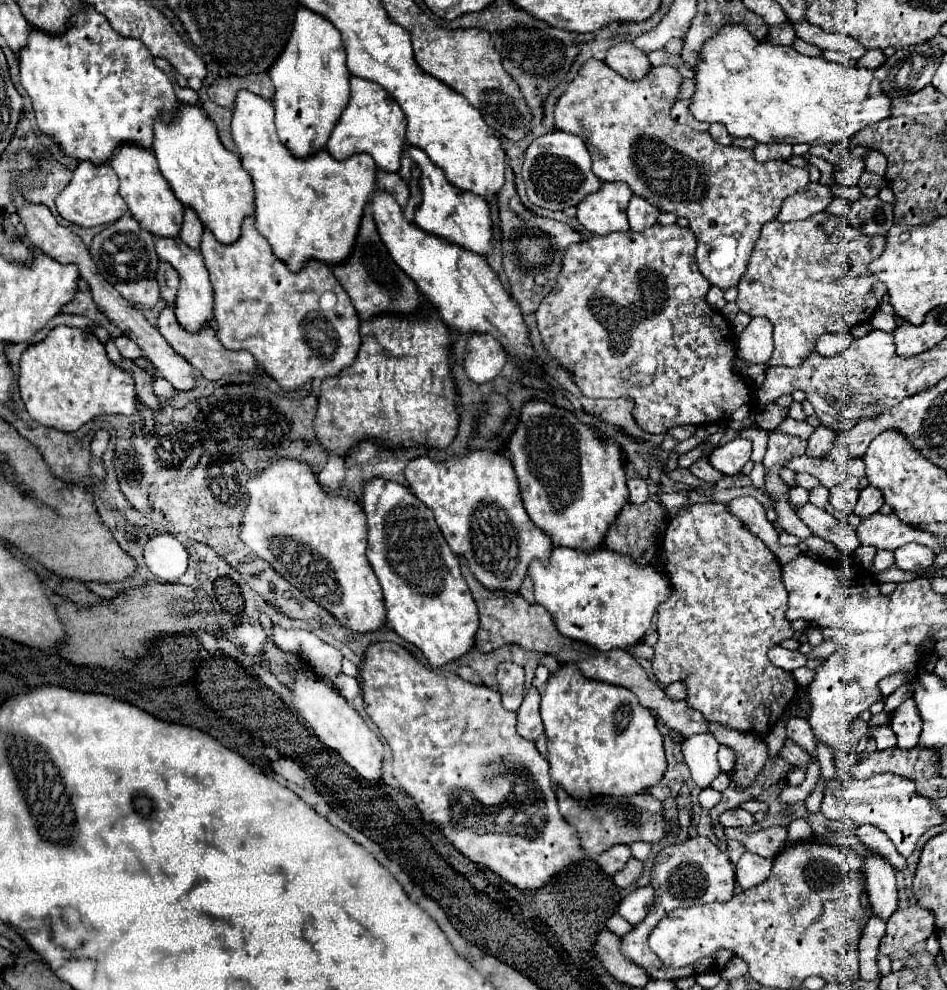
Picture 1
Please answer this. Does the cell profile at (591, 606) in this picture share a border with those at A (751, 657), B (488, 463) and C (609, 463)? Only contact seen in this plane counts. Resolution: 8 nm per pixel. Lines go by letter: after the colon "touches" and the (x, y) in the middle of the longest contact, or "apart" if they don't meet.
A: touches (663, 602)
B: touches (538, 559)
C: touches (577, 548)

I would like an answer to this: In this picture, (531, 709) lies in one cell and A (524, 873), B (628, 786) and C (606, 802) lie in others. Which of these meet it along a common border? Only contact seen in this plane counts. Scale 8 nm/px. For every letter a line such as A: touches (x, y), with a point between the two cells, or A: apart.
A: touches (517, 730)
B: touches (540, 714)
C: apart

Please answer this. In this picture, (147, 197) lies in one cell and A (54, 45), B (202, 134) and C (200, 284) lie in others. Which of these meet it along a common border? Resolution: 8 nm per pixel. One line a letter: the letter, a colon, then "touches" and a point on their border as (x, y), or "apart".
A: touches (127, 142)
B: touches (165, 177)
C: touches (169, 236)

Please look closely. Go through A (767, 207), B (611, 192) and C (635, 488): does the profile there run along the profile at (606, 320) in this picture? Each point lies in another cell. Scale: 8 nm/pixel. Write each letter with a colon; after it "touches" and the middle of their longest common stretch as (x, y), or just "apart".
A: touches (695, 257)
B: touches (611, 233)
C: apart

